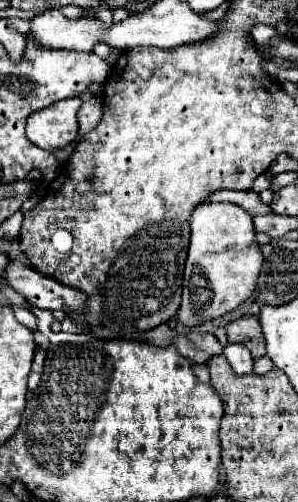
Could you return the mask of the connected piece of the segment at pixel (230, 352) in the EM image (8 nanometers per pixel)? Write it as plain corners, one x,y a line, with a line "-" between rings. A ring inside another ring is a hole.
228,344
224,348
224,356
228,358
228,364
238,376
252,372
252,356
248,354
248,348
242,344

